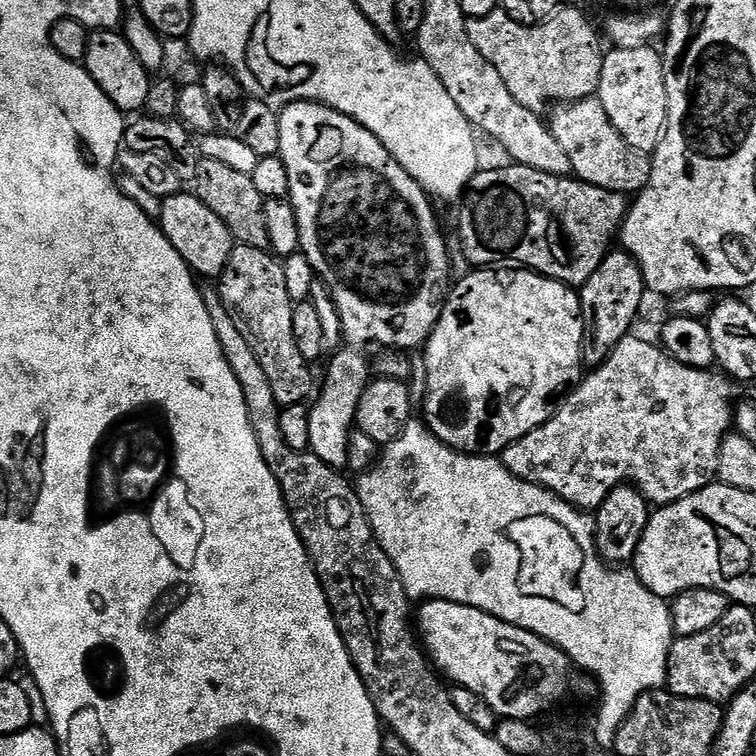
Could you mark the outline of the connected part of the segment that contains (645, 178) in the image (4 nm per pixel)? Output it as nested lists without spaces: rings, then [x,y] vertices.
[[[596,96],[575,100],[572,104],[557,104],[551,109],[552,117],[547,117],[548,129],[562,145],[562,151],[570,157],[572,176],[587,184],[602,186],[602,190],[635,194],[641,192],[650,182],[652,162],[647,152],[634,150],[620,134],[614,130],[602,102]]]

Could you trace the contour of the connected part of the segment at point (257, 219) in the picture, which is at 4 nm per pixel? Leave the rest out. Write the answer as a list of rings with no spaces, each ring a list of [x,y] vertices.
[[[201,159],[195,168],[194,195],[202,202],[206,202],[206,206],[210,206],[210,210],[214,210],[214,214],[218,214],[222,222],[226,222],[233,241],[236,244],[267,249],[270,234],[266,234],[265,198],[262,194],[258,194],[251,176],[241,174],[239,170],[233,170],[231,166],[225,166],[223,162],[213,160]]]

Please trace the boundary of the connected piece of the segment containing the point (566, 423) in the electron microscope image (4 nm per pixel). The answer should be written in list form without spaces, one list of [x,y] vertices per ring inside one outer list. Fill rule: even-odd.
[[[636,334],[622,338],[610,358],[591,369],[569,391],[545,424],[504,448],[506,470],[526,482],[549,488],[555,496],[581,510],[600,508],[609,494],[621,486],[636,488],[649,505],[667,506],[713,483],[717,479],[720,447],[734,424],[733,381],[716,370],[679,364],[663,347],[653,344],[639,340]]]

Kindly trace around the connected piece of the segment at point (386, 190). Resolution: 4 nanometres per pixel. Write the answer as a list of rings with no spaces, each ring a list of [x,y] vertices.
[[[314,100],[288,104],[279,109],[279,113],[280,125],[282,126],[282,146],[279,155],[286,162],[286,171],[290,173],[290,190],[286,199],[289,204],[294,206],[294,214],[298,218],[300,251],[303,252],[304,257],[315,270],[317,281],[323,284],[332,295],[332,301],[342,320],[343,343],[349,344],[352,348],[364,348],[367,344],[377,344],[375,347],[380,350],[385,348],[423,349],[442,314],[444,301],[447,300],[450,291],[448,242],[446,232],[440,229],[440,224],[436,221],[436,212],[432,209],[433,201],[423,186],[414,182],[414,178],[410,178],[410,174],[406,174],[404,167],[394,159],[390,150],[386,150],[386,146],[382,146],[382,142],[378,142],[378,138],[374,138],[374,134],[370,134],[370,130],[366,130],[346,114],[328,108],[324,104],[318,104]]]

